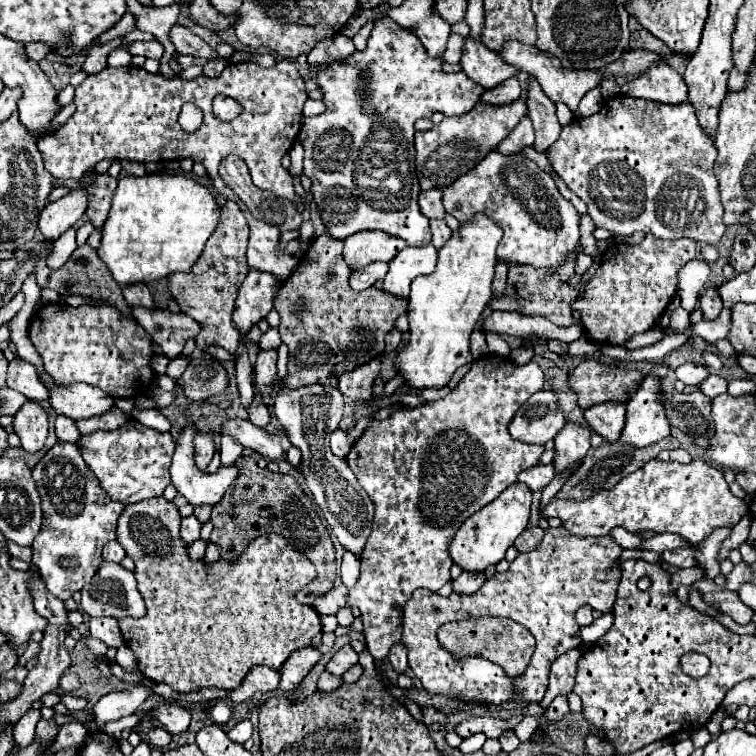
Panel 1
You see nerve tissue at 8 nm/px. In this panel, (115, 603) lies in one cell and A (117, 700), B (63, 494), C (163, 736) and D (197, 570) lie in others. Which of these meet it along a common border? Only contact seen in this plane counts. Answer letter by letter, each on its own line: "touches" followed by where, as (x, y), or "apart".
A: apart
B: touches (92, 576)
C: apart
D: touches (142, 599)

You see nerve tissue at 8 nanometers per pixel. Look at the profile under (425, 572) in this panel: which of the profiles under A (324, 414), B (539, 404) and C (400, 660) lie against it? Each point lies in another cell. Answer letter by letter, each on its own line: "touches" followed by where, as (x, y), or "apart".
A: touches (368, 497)
B: touches (512, 418)
C: touches (391, 647)

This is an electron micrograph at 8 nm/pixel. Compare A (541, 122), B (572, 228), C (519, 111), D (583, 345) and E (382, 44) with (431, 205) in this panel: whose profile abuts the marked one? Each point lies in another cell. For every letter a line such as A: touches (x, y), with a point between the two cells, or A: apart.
A: apart
B: touches (442, 201)
C: touches (431, 188)
D: apart
E: touches (419, 207)

